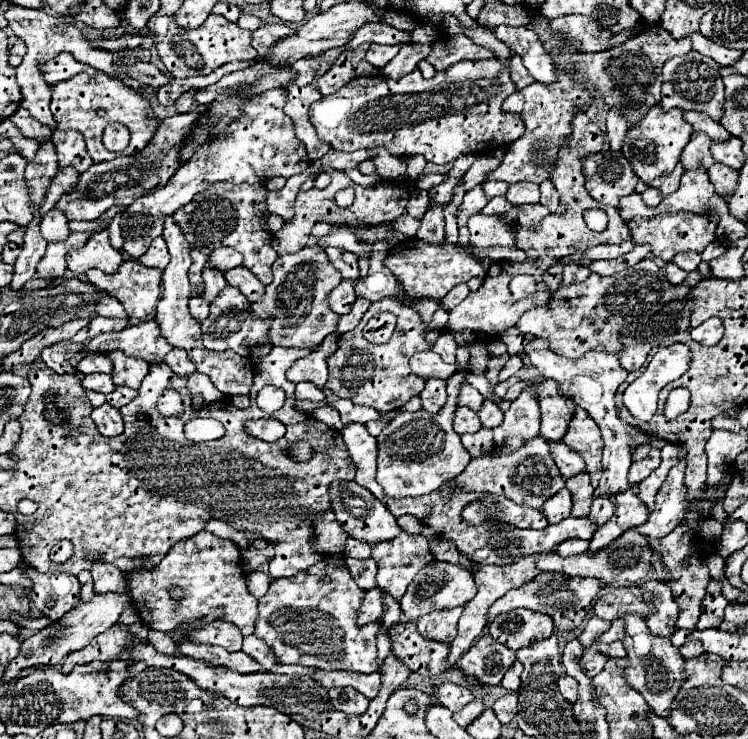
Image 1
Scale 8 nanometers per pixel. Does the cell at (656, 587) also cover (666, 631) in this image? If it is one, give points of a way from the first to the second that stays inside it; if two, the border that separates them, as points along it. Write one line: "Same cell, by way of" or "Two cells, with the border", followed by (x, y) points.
Same cell, by way of (663, 610)

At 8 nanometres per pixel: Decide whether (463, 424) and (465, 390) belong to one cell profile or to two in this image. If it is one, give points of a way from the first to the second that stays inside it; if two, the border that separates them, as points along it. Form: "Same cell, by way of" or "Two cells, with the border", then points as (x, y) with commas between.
Two cells, with the border (459, 406), (469, 407), (470, 409), (472, 409), (472, 411), (477, 412)

